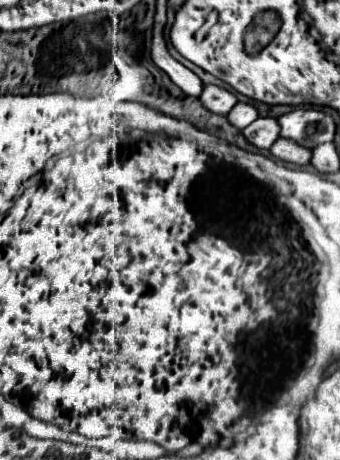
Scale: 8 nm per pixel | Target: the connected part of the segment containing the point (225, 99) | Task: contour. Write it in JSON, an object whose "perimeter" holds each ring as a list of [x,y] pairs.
{"perimeter":[[[215,85],[203,87],[203,93],[199,99],[211,113],[217,113],[217,115],[227,115],[237,103],[237,97],[233,93]]]}

